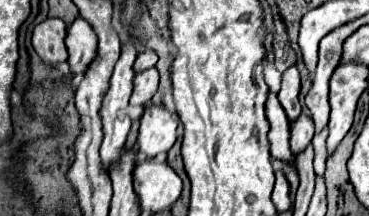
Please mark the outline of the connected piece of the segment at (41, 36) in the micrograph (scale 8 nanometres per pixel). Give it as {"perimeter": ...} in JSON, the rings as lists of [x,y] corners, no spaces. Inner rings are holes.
{"perimeter":[[[46,18],[44,22],[34,26],[32,46],[44,62],[50,64],[64,62],[68,60],[64,38],[66,38],[66,24],[58,18]]]}

